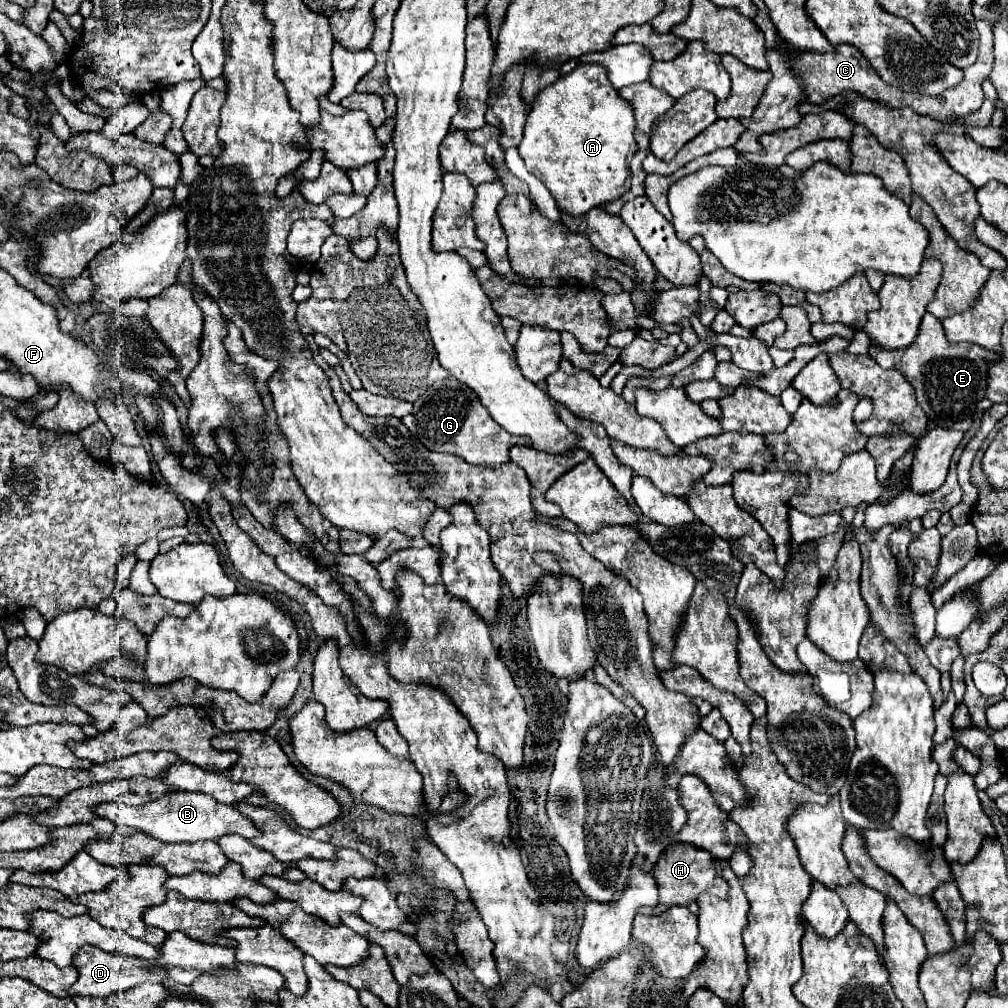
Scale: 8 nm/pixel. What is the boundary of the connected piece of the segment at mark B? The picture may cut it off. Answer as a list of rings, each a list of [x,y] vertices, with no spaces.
[[[178,791],[178,793],[170,793],[168,797],[162,797],[158,801],[140,805],[140,807],[130,807],[130,805],[120,805],[120,803],[106,803],[106,805],[98,805],[94,809],[100,817],[114,821],[116,825],[130,825],[134,829],[140,829],[142,833],[162,839],[162,841],[186,841],[186,843],[194,843],[194,841],[216,841],[224,835],[232,835],[238,833],[246,839],[254,839],[260,837],[260,831],[256,829],[256,825],[252,825],[252,821],[248,821],[248,817],[244,817],[244,813],[240,813],[236,809],[236,805],[224,805],[218,803],[214,797],[208,797],[204,793],[188,793],[188,791]]]

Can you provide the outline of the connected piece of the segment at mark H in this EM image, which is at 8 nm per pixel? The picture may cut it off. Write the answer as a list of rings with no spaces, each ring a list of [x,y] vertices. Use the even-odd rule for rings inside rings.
[[[676,841],[676,845],[670,845],[666,849],[666,853],[660,857],[660,861],[656,863],[656,867],[652,869],[658,887],[660,887],[660,903],[658,903],[658,913],[674,907],[674,905],[684,905],[688,907],[692,913],[698,913],[698,905],[696,905],[696,895],[702,893],[704,889],[722,889],[722,893],[728,891],[728,883],[720,877],[720,873],[716,873],[716,861],[708,851],[700,851],[694,845],[684,845],[680,841]]]

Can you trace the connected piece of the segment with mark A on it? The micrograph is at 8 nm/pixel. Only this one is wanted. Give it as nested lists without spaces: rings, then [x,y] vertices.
[[[578,65],[536,95],[518,151],[526,169],[550,189],[558,207],[570,215],[582,215],[626,191],[628,157],[638,151],[634,125],[632,105],[608,85],[604,67]]]

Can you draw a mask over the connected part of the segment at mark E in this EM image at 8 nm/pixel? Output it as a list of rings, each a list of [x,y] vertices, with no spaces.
[[[926,313],[920,323],[918,339],[906,347],[896,351],[882,351],[872,347],[870,357],[884,369],[898,369],[916,389],[916,399],[922,405],[924,413],[934,427],[950,427],[968,419],[978,407],[978,403],[986,397],[988,387],[988,365],[992,365],[994,353],[980,345],[972,343],[950,343],[946,339],[942,321],[934,315]]]

